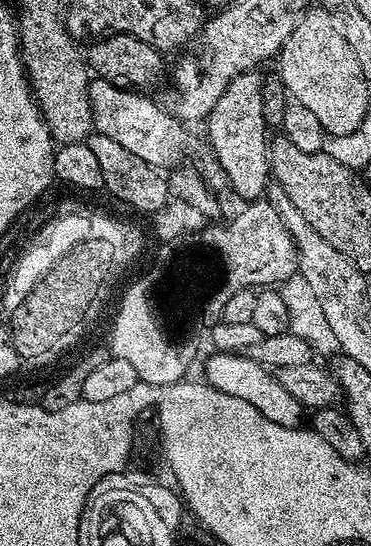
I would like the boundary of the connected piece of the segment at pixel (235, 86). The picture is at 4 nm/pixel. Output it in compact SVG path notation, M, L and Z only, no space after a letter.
M250 71L233 78L205 120L210 156L227 177L230 192L247 197L243 199L262 198L268 192L271 177L271 164L267 158L269 126L263 114L263 77L257 74Z

